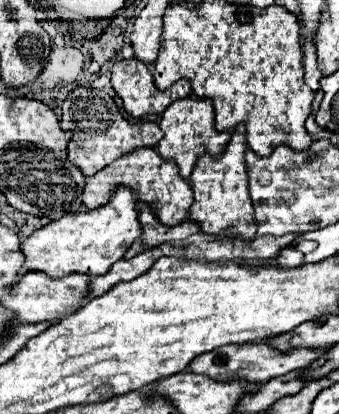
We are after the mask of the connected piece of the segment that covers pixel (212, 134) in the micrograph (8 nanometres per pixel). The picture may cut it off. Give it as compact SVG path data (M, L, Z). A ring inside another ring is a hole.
M183 98L175 100L161 118L161 130L165 132L163 140L157 146L157 152L161 154L163 160L173 160L179 166L181 178L189 178L191 168L195 160L203 154L211 154L213 158L223 152L223 148L229 144L231 134L229 132L217 132L215 122L213 122L213 104L211 100L205 98Z

